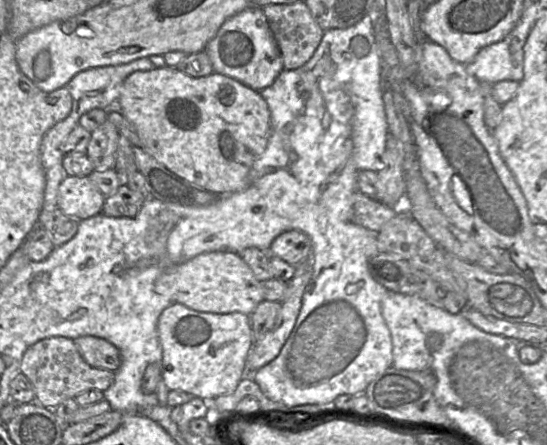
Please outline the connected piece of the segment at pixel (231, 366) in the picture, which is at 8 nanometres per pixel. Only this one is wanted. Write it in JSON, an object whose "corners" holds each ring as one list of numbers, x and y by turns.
{"corners":[[171,303,159,317,158,335,162,347,161,381,170,390,180,390,210,402,218,396,231,394,247,374,247,358,253,347,249,315,200,312,181,303]]}

